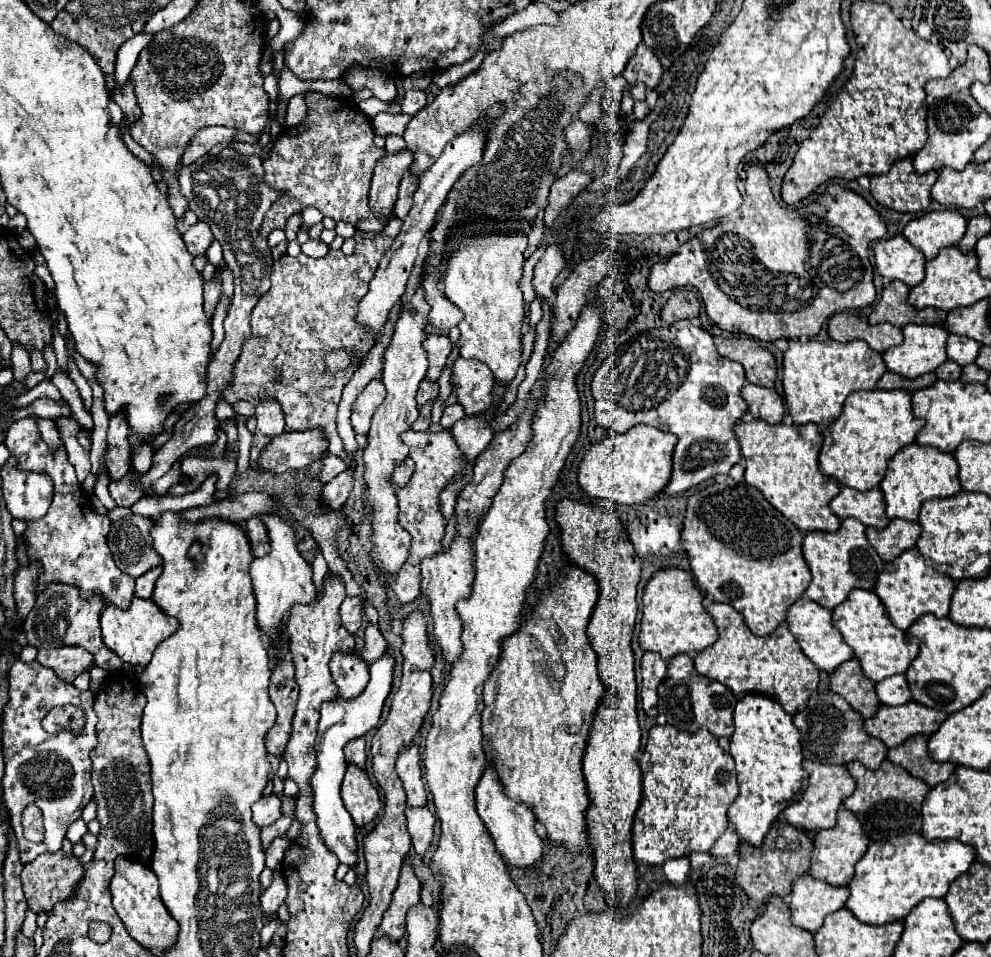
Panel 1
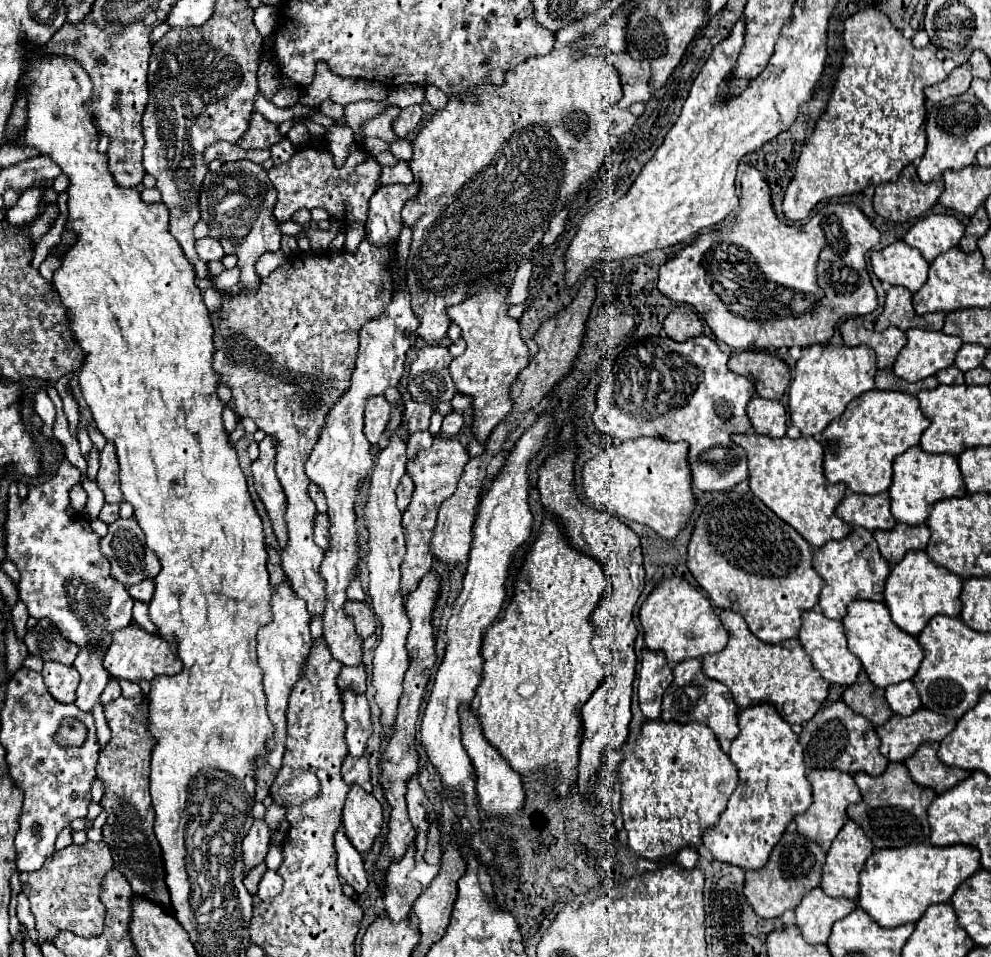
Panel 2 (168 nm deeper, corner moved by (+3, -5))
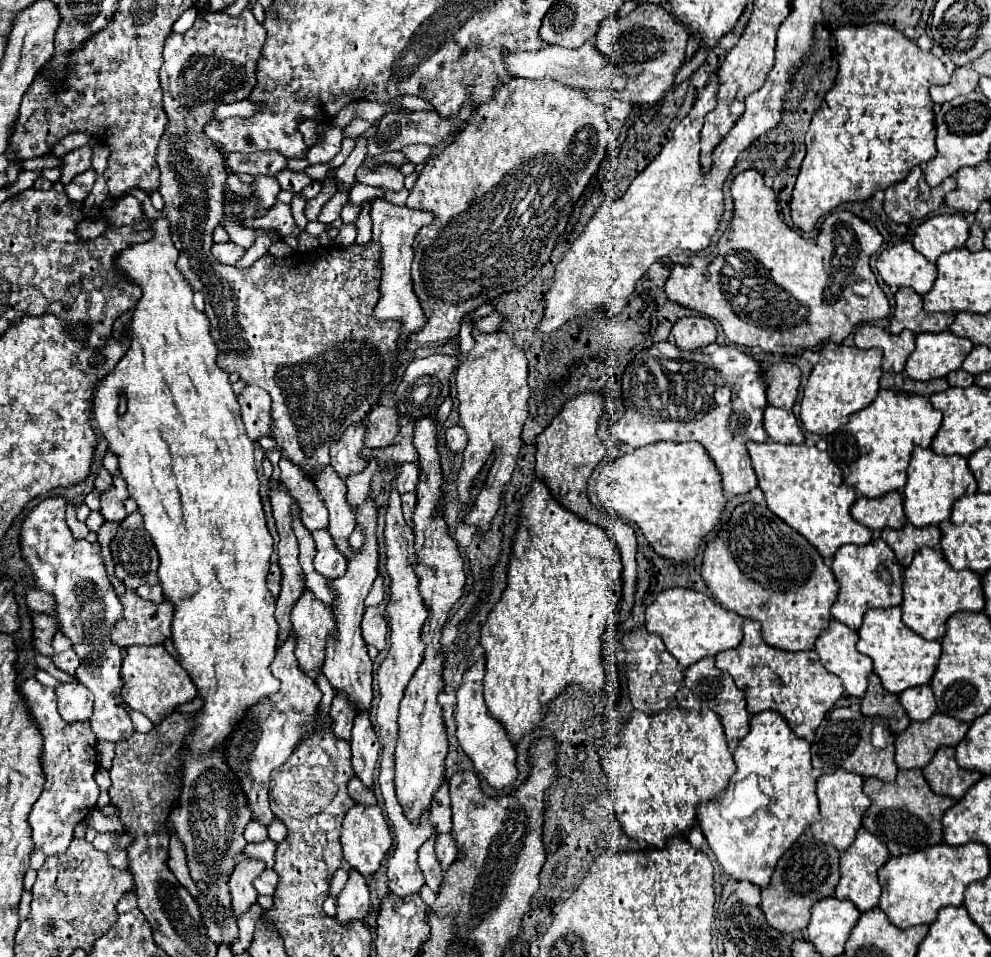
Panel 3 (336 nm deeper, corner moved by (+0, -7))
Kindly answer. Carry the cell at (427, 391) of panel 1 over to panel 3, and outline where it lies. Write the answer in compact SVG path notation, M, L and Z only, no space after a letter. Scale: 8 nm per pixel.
M408 419L408 423L400 429L400 441L396 441L392 447L386 447L384 451L380 453L374 453L374 449L364 449L364 457L372 459L372 457L378 457L380 461L380 467L386 463L386 461L394 461L394 463L406 463L406 461L414 461L418 459L418 451L412 443L414 439L414 427L416 427L416 419Z

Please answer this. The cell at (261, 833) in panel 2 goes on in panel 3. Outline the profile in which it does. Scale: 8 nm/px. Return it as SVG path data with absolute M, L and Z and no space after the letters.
M242 857L230 877L230 893L232 893L232 905L236 909L236 917L240 917L258 897L252 881L260 877L260 873L266 869L264 861L254 857Z

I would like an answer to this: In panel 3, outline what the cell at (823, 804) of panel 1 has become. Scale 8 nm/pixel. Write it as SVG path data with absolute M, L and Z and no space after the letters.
M834 771L830 775L818 777L816 793L818 793L818 799L820 799L822 819L810 825L816 839L836 847L838 851L844 851L854 841L854 835L860 829L862 813L870 805L868 795L864 795L864 791L862 791L862 783L864 783L864 779L856 773L850 773L850 771Z

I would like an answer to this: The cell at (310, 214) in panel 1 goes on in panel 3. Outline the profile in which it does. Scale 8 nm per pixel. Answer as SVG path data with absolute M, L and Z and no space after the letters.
M338 191L338 193L322 207L322 211L320 211L320 215L318 215L318 221L330 225L334 219L340 217L340 211L342 211L342 207L344 207L346 201L348 201L348 193L346 193L346 191Z

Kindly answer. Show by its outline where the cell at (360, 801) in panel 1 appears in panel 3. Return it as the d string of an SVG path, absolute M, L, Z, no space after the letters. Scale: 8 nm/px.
M356 803L352 809L348 809L344 823L342 823L342 831L340 831L340 841L342 841L342 849L344 849L344 861L352 869L360 871L362 875L374 873L380 867L386 851L392 845L392 835L384 821L382 809L378 805L368 807L362 803Z

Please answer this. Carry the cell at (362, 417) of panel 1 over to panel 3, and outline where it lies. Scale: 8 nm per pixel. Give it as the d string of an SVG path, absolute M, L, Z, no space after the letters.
M376 405L368 419L368 437L366 447L370 449L384 449L394 443L398 435L398 413L394 407Z

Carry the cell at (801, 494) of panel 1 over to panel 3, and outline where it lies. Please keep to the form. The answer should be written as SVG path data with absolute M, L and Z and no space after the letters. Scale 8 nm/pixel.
M746 443L758 475L758 487L764 491L768 509L778 515L792 529L800 531L824 559L830 559L840 545L866 545L872 531L850 517L850 507L856 501L856 491L842 481L842 473L826 451L814 445L786 445L786 443Z

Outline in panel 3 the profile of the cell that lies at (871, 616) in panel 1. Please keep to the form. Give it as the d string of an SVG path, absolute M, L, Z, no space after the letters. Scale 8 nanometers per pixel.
M898 607L868 609L858 629L858 637L860 639L856 643L856 649L872 659L874 673L880 677L884 689L890 693L902 693L908 687L928 683L942 651L938 641L926 641L924 637L904 627Z

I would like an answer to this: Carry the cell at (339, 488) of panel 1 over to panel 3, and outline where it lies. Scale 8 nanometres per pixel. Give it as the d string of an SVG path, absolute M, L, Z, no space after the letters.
M328 529L312 531L312 537L316 541L316 557L314 557L314 569L324 575L326 579L332 577L342 577L344 575L344 565L346 557L338 551L332 535Z

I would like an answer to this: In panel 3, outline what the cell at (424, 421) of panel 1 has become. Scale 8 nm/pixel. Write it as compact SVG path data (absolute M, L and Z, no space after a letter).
M412 461L412 463L404 463L402 471L396 479L396 489L398 493L406 493L406 491L416 491L416 485L420 481L420 463Z

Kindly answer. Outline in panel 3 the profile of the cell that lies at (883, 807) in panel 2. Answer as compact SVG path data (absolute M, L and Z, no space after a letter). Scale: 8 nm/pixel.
M902 769L892 783L880 779L866 779L864 793L872 805L862 815L862 827L876 835L890 851L890 855L906 855L942 841L942 813L956 801L934 793L920 769Z

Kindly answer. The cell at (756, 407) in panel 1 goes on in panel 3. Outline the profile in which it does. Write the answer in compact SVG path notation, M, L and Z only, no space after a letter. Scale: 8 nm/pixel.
M768 405L764 411L764 429L770 441L776 443L802 443L804 433L792 411Z

